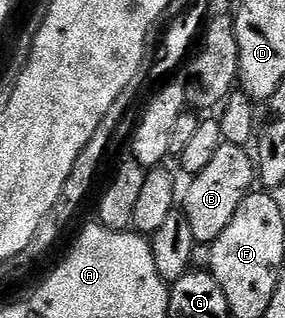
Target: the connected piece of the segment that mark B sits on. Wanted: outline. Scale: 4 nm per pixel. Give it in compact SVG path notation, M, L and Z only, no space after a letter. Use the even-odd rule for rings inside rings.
M221 143L214 151L210 163L206 163L204 170L189 180L192 182L185 187L184 198L181 201L179 198L178 205L182 210L184 222L192 233L193 242L216 241L218 235L222 235L222 231L228 226L242 199L249 192L248 184L254 181L254 161L253 158L252 161L248 158L248 151L242 145Z

